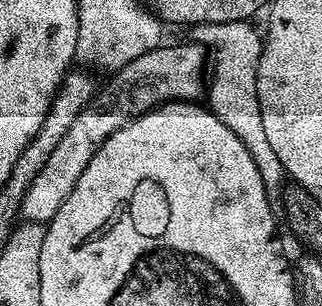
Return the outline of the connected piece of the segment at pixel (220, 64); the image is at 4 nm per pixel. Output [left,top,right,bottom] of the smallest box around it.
[195,23,286,205]

